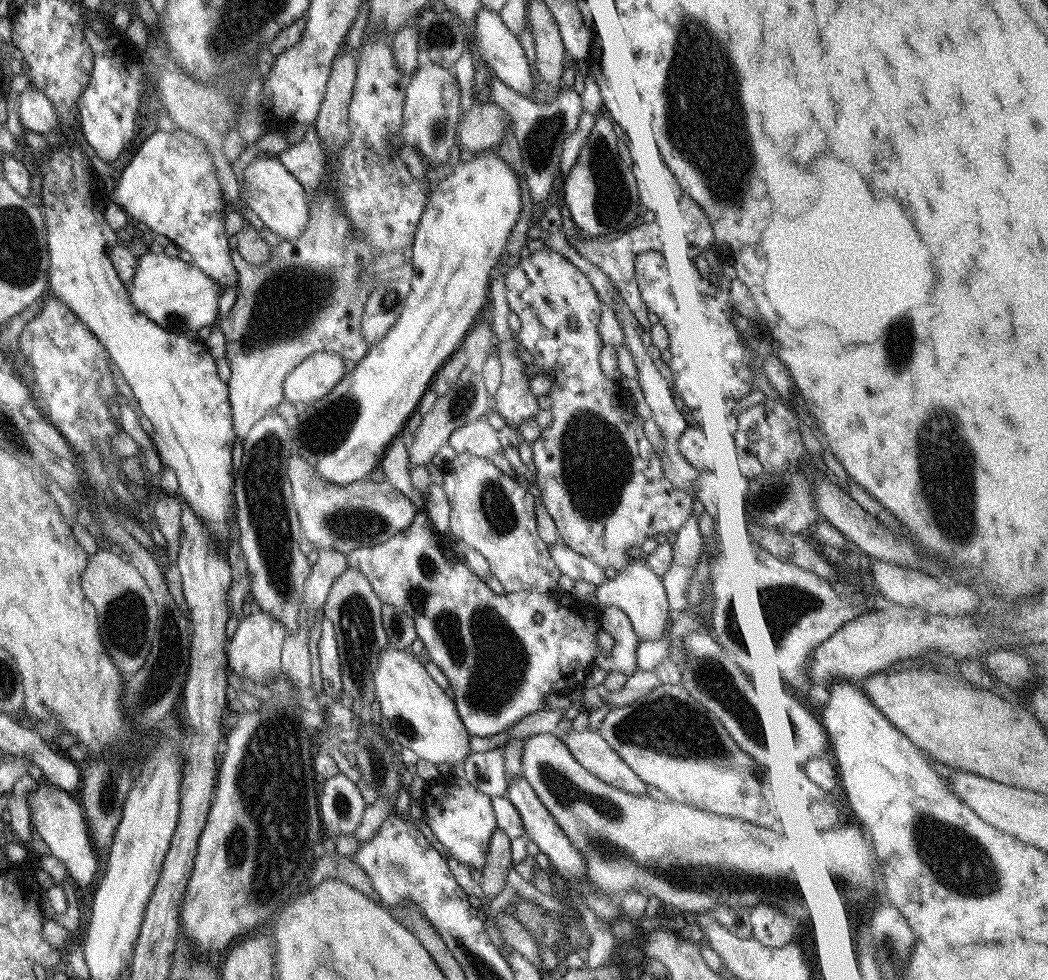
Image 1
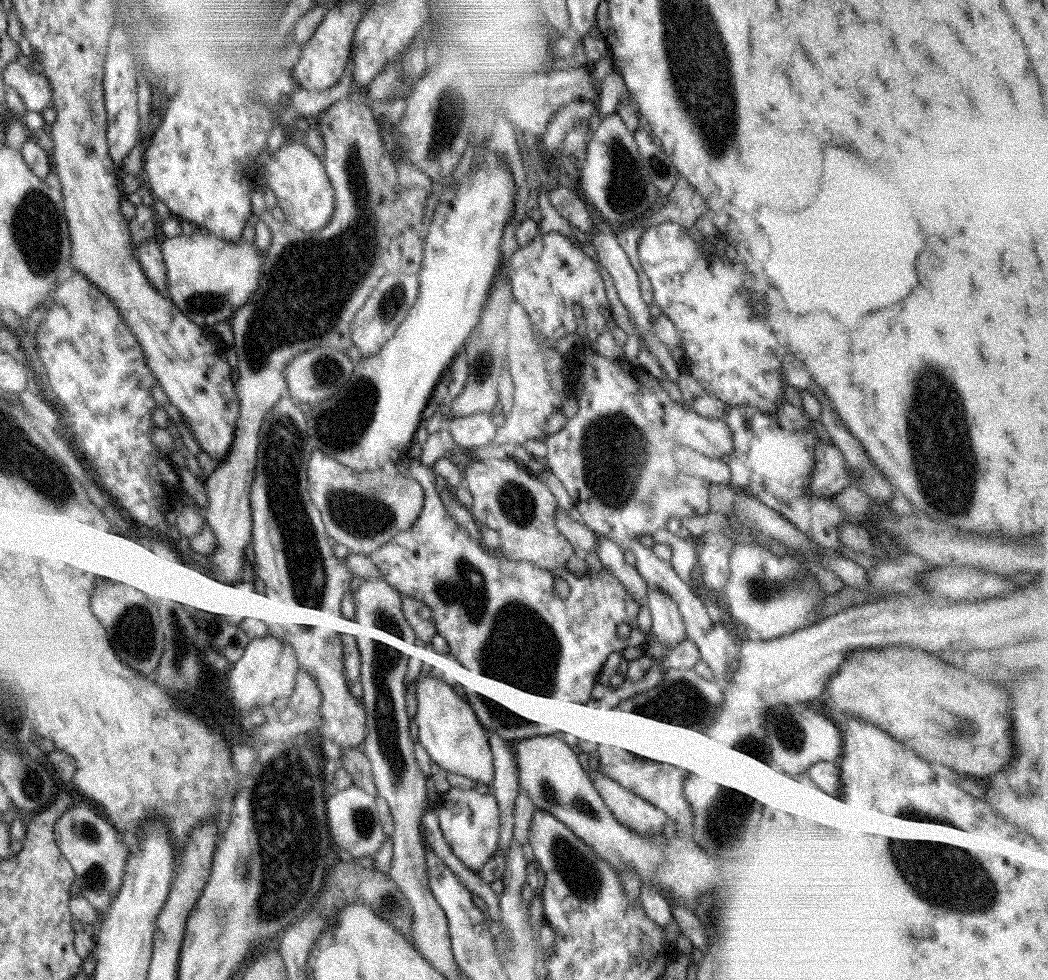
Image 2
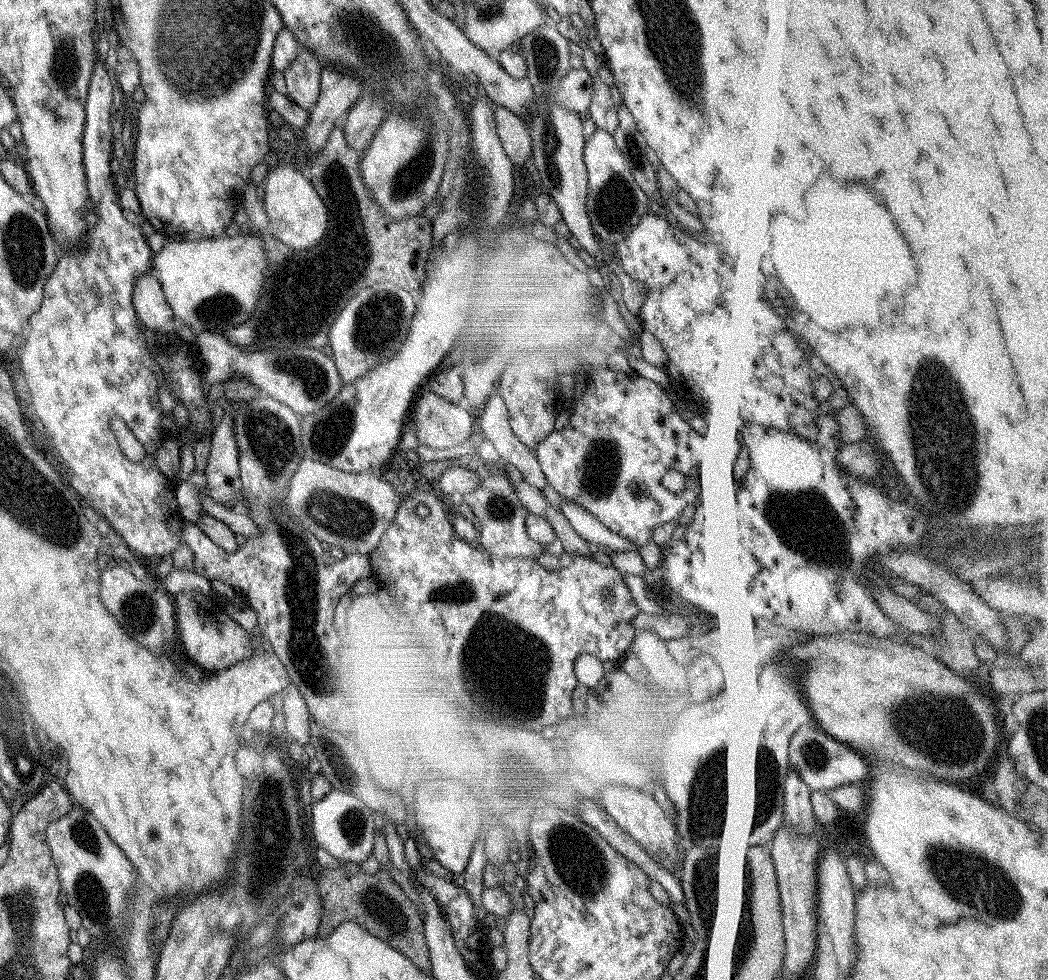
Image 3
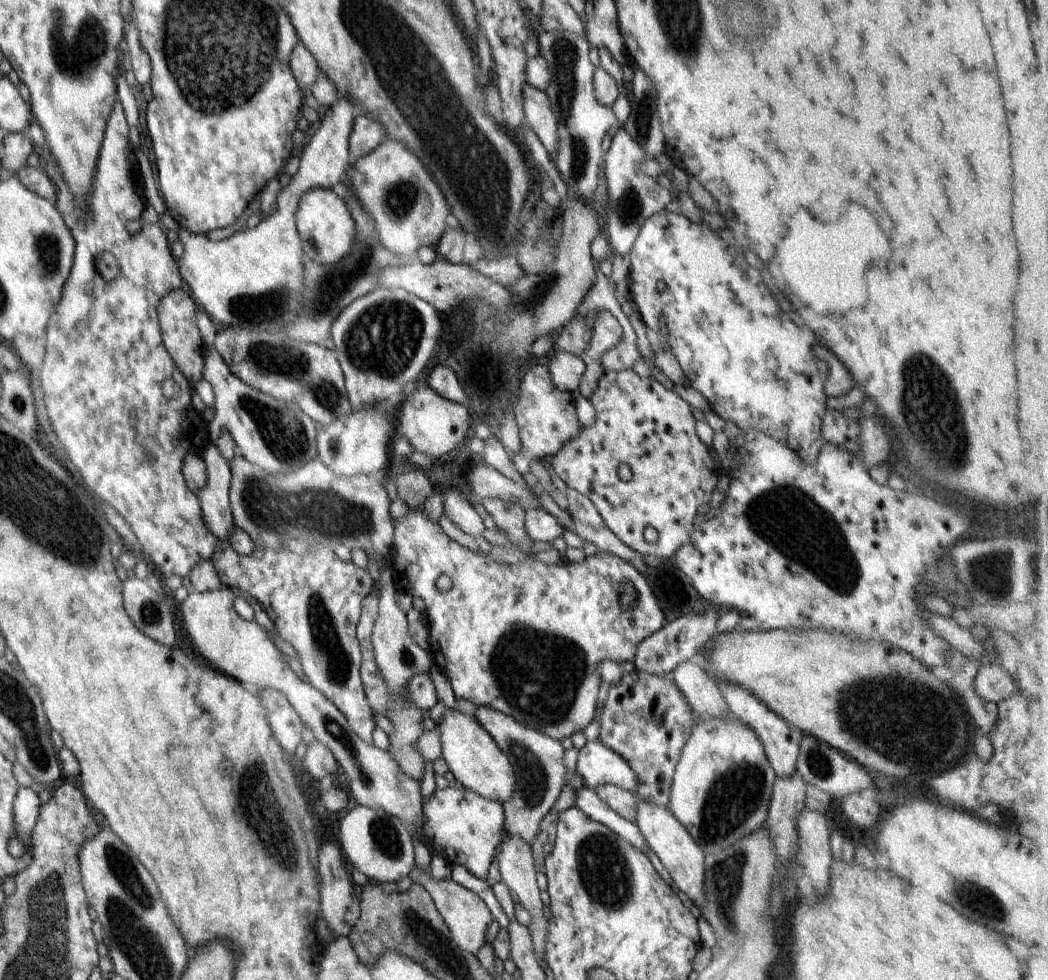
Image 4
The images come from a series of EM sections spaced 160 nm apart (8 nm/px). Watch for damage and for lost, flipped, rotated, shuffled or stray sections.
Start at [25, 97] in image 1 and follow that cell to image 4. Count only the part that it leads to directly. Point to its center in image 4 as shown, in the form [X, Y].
[5, 104]

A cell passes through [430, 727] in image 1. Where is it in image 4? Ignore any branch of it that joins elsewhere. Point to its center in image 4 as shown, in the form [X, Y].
[476, 761]

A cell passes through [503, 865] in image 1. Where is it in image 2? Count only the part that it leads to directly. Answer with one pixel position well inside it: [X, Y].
[506, 786]

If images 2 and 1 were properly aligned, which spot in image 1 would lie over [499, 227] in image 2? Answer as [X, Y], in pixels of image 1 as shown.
[488, 238]

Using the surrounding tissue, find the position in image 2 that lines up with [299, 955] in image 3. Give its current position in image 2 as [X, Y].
[322, 962]

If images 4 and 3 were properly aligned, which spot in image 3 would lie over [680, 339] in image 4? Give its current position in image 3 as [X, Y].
[670, 339]

